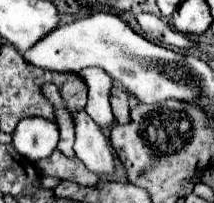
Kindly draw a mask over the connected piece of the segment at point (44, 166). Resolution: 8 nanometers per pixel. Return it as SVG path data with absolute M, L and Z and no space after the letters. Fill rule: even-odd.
M58 149L50 157L38 162L38 171L43 176L69 180L83 187L95 186L99 182L98 175L94 175L86 169L86 165L80 159L76 159L76 157L64 157L64 154Z

